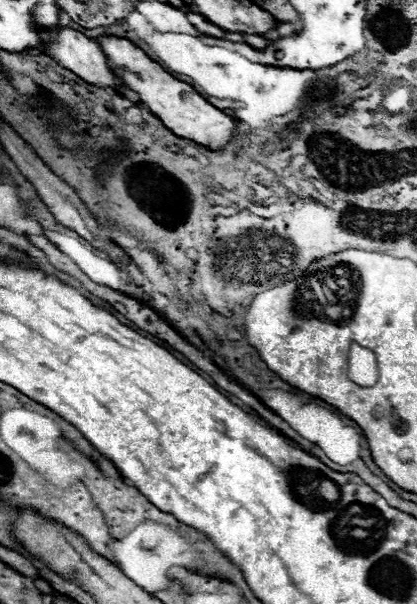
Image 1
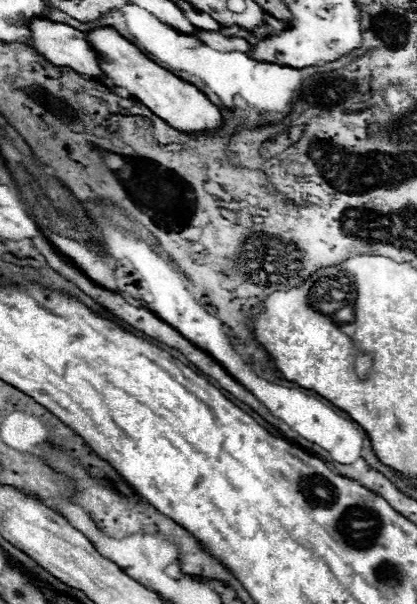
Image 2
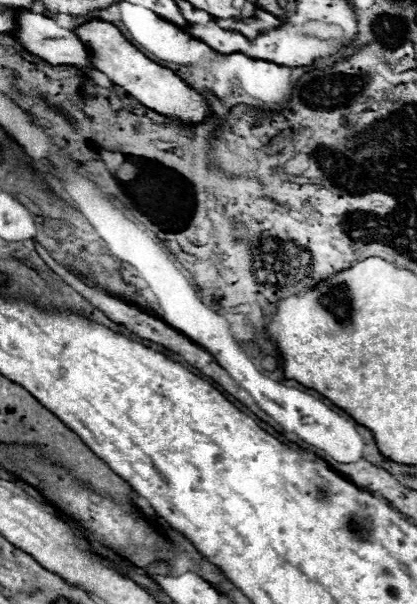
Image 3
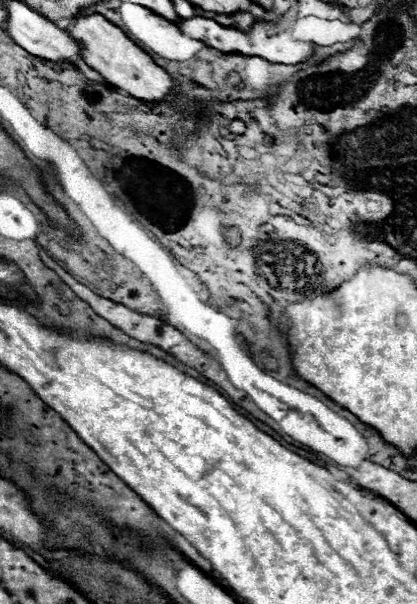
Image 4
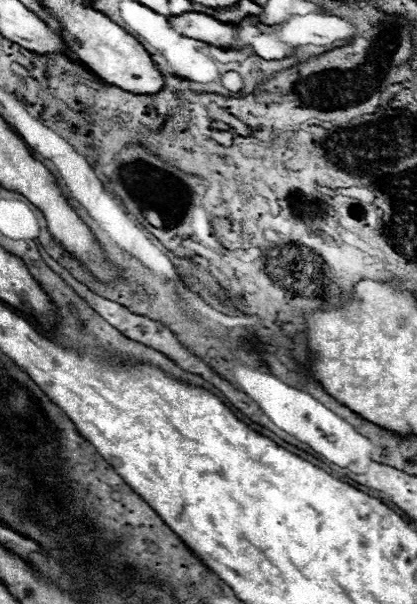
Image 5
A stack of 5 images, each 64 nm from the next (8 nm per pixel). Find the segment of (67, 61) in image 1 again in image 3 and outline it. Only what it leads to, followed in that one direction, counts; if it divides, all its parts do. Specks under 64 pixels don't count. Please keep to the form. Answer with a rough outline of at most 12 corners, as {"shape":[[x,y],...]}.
{"shape":[[18,12],[18,42],[50,64],[94,70],[76,30]]}

